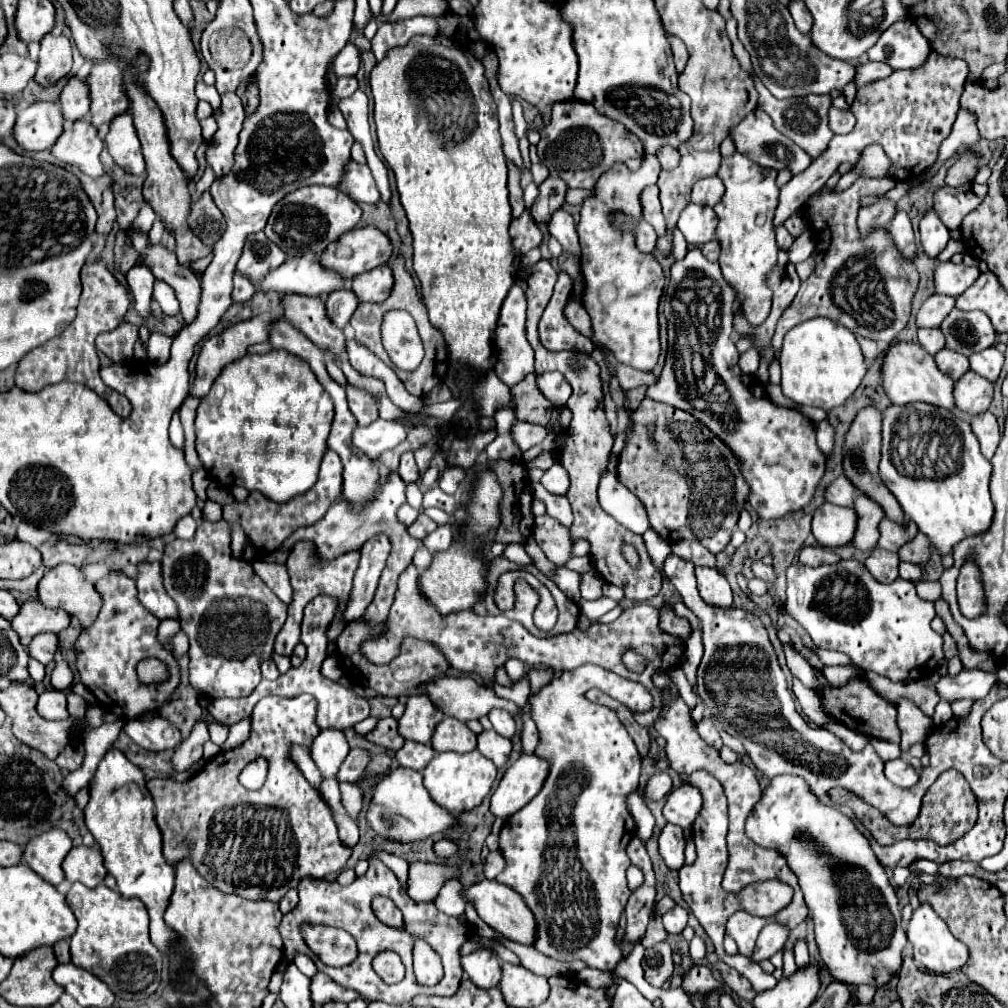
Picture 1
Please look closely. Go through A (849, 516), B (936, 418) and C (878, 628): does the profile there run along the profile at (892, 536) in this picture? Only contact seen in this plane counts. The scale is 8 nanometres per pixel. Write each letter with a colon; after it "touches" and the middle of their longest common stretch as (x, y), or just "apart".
A: apart
B: touches (913, 524)
C: apart

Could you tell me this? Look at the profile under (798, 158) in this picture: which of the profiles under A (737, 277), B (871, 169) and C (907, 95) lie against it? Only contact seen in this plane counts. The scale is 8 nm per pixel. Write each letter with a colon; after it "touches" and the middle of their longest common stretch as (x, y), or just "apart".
A: touches (755, 161)
B: apart
C: touches (805, 168)

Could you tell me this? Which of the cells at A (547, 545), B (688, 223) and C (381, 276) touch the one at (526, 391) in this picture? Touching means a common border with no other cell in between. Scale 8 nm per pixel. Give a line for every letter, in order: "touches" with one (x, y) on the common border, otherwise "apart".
A: apart
B: apart
C: apart

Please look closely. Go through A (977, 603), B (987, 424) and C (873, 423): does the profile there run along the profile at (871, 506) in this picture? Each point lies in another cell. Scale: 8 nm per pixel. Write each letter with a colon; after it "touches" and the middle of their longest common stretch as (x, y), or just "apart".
A: apart
B: apart
C: touches (876, 500)

